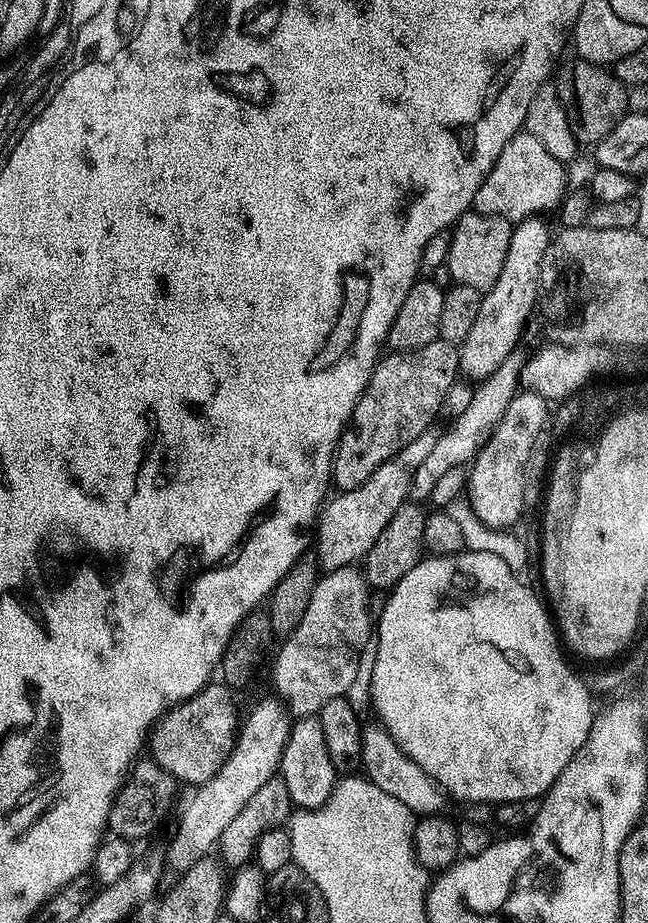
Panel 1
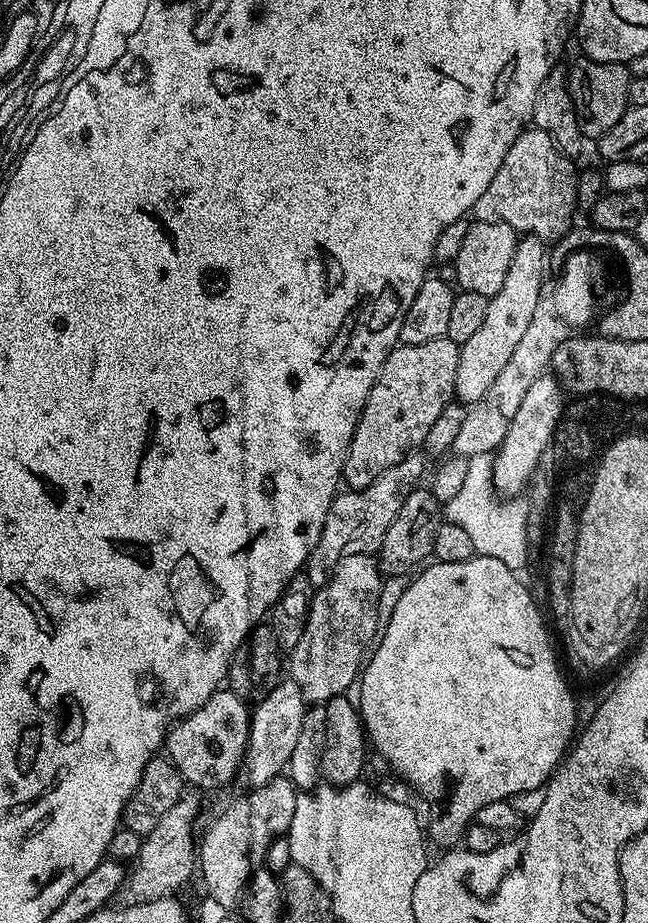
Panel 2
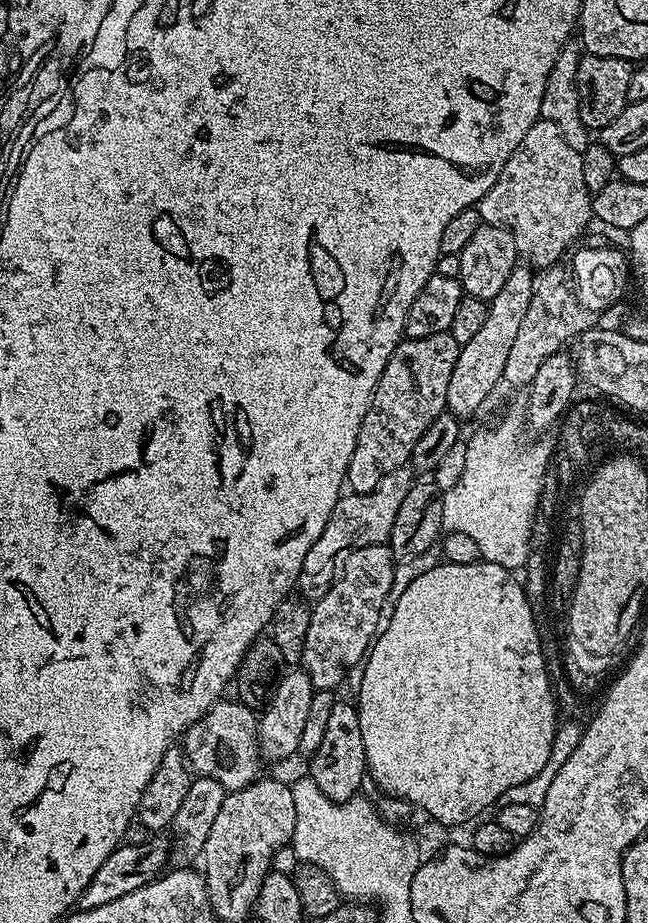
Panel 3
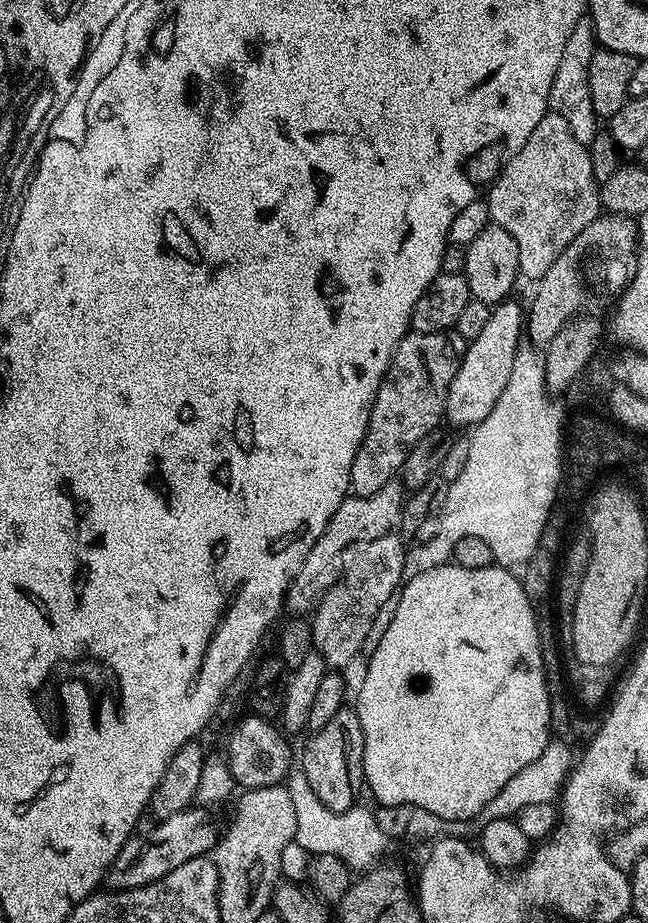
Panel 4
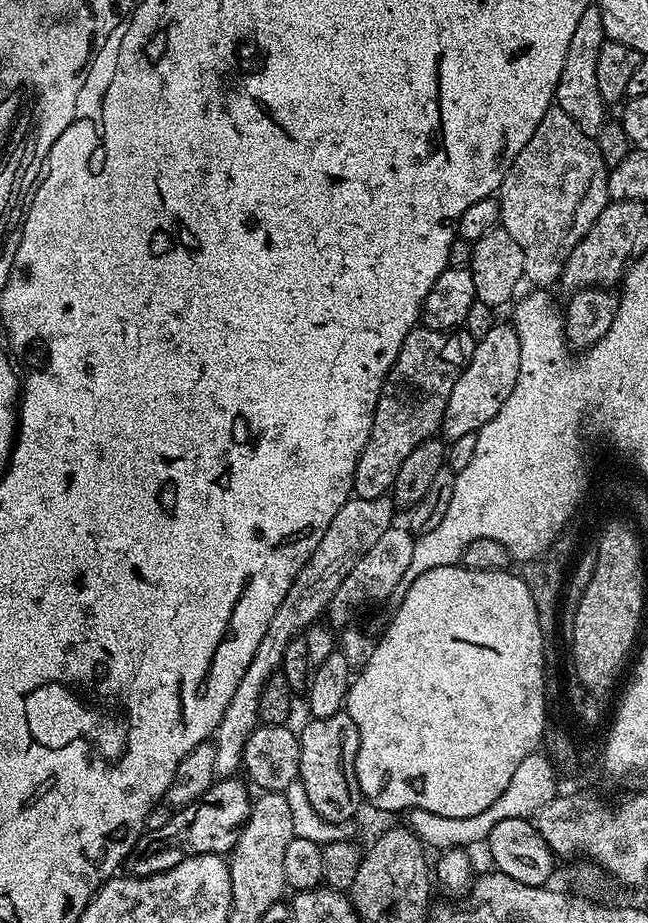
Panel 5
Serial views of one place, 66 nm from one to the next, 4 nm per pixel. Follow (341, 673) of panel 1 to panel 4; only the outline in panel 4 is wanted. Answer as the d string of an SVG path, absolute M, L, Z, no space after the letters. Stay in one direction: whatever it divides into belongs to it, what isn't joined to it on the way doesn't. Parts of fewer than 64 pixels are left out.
M389 534L357 547L354 555L353 560L351 557L345 563L340 581L325 594L310 620L315 651L320 653L325 665L332 670L344 670L359 654L372 627L377 627L380 611L386 606L390 594L401 587L406 544L399 535Z

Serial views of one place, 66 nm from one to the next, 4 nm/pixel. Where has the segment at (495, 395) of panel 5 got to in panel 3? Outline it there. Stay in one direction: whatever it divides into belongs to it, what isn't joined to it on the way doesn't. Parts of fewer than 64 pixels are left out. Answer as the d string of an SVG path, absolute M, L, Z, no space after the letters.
M517 263L516 268L510 270L510 278L506 278L502 290L488 301L486 323L478 329L474 338L470 338L470 342L460 345L458 362L454 362L454 374L450 374L450 386L446 390L447 411L453 412L456 417L472 416L480 407L483 409L487 405L494 386L502 378L502 370L506 370L506 358L510 358L514 337L530 307L533 279L533 269L527 263Z

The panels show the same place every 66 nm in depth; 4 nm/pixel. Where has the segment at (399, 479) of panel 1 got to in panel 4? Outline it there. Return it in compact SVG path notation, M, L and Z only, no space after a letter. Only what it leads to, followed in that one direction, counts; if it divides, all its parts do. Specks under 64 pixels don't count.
M399 479L386 482L382 490L369 496L349 495L348 499L334 510L334 518L326 522L326 530L322 530L322 538L310 546L310 554L306 554L306 562L297 568L296 576L292 579L286 593L287 611L292 614L312 614L324 600L325 594L340 581L340 574L344 570L346 555L344 551L355 549L374 542L374 538L389 535L397 527L400 511L404 509L406 489Z

